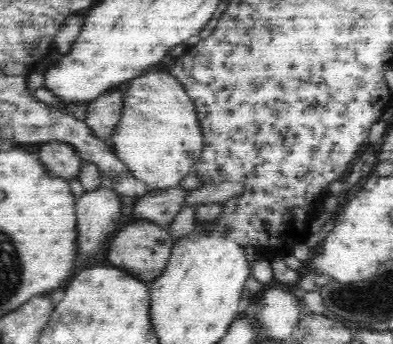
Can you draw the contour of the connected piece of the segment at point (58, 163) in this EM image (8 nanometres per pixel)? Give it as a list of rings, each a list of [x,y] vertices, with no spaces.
[[[60,140],[41,144],[37,157],[55,178],[70,181],[81,170],[82,158],[71,145]]]

